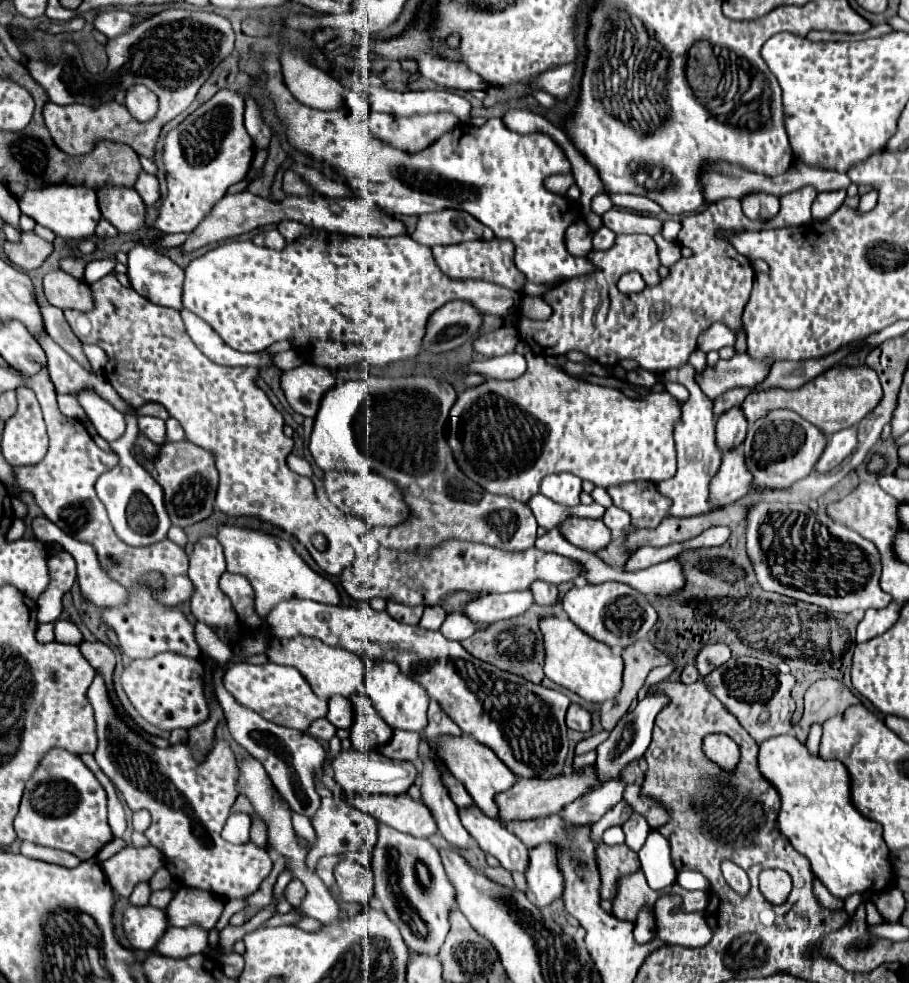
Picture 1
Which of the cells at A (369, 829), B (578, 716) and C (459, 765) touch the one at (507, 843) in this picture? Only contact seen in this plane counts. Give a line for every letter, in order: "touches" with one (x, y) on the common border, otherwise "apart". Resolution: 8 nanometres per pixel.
A: apart
B: apart
C: touches (486, 815)

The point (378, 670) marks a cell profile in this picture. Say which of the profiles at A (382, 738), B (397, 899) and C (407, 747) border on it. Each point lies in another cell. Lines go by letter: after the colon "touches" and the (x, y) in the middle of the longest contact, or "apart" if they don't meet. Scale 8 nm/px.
A: touches (378, 713)
B: apart
C: touches (408, 730)

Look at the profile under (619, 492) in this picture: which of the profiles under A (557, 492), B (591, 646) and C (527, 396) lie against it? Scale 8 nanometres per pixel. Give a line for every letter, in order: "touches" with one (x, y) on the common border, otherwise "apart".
A: apart
B: apart
C: touches (632, 481)

